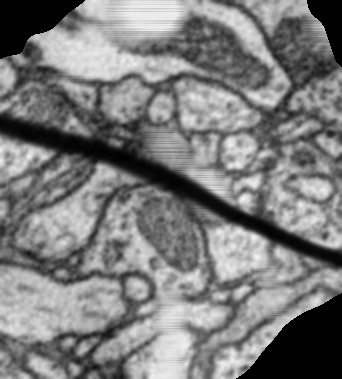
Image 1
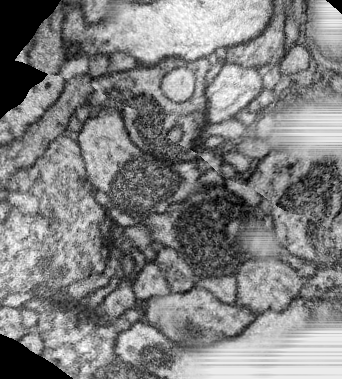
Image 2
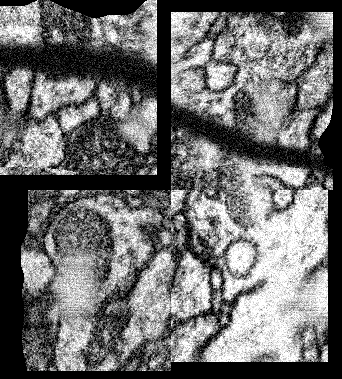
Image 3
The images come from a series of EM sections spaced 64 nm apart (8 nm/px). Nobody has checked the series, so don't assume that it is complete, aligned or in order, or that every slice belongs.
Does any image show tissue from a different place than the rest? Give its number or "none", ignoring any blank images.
none

